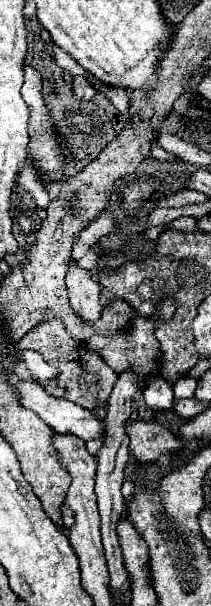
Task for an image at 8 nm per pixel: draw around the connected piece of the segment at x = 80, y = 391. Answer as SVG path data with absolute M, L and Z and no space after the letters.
M53 319L49 323L41 323L41 327L37 327L37 331L29 331L29 335L25 335L17 347L29 347L33 351L41 351L41 355L45 355L45 361L53 363L53 367L61 371L61 379L57 379L57 383L49 383L49 387L43 385L43 389L49 395L75 401L77 405L85 409L93 409L97 401L109 399L111 389L117 381L117 375L109 371L109 367L105 367L105 363L101 363L97 355L89 355L89 351L85 351L85 343L73 339L65 331L63 321Z

